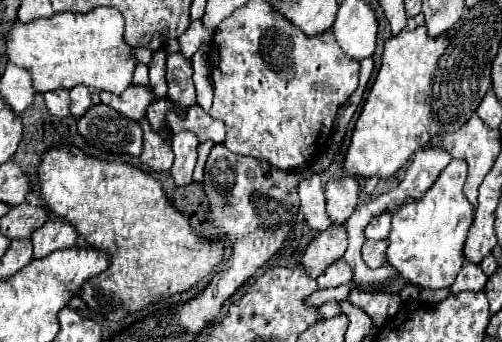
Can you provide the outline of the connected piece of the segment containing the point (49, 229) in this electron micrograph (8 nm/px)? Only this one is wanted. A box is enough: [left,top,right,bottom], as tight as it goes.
[32,220,76,258]

